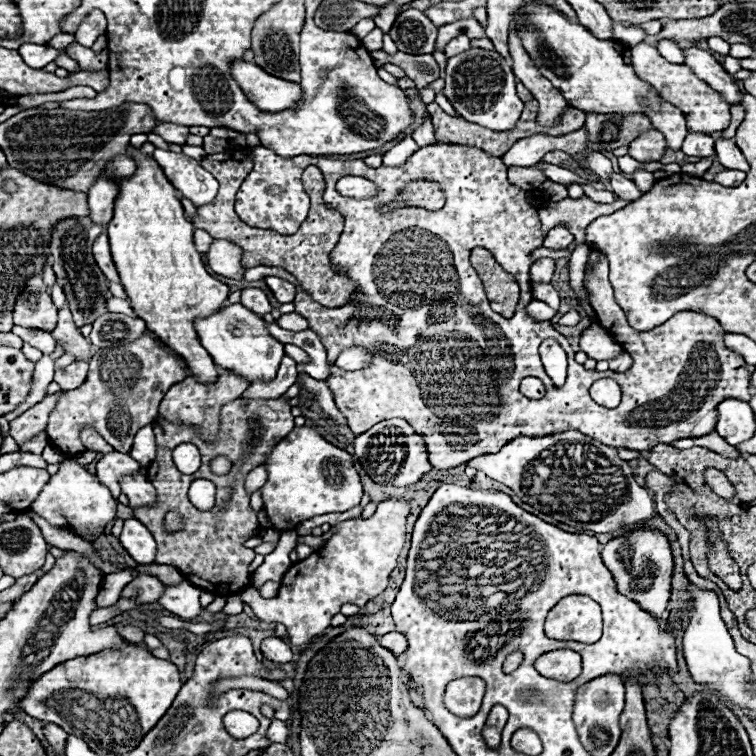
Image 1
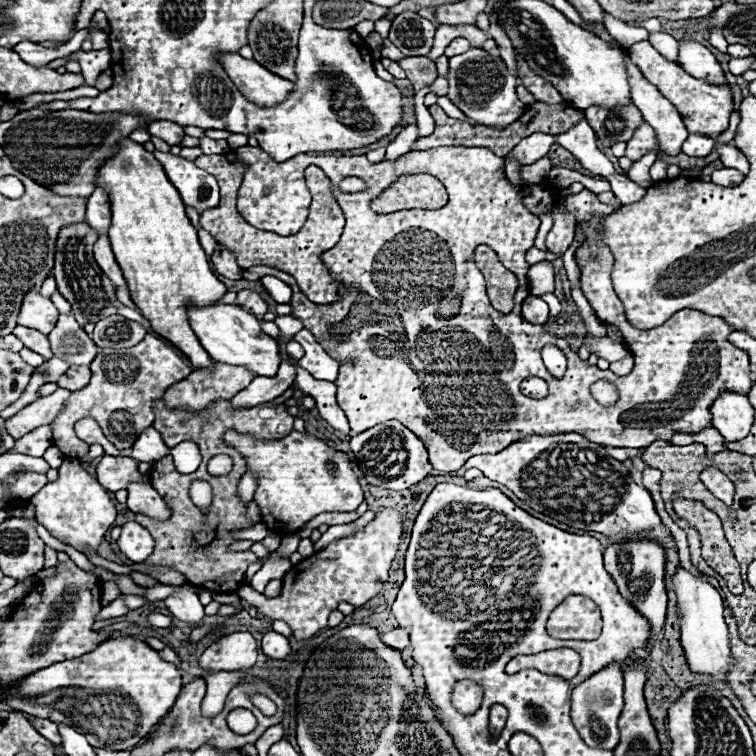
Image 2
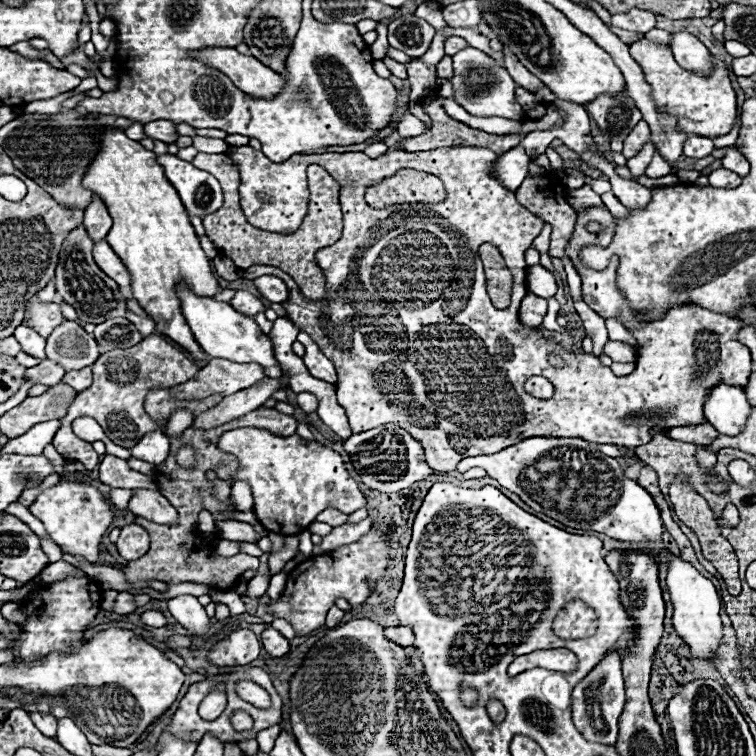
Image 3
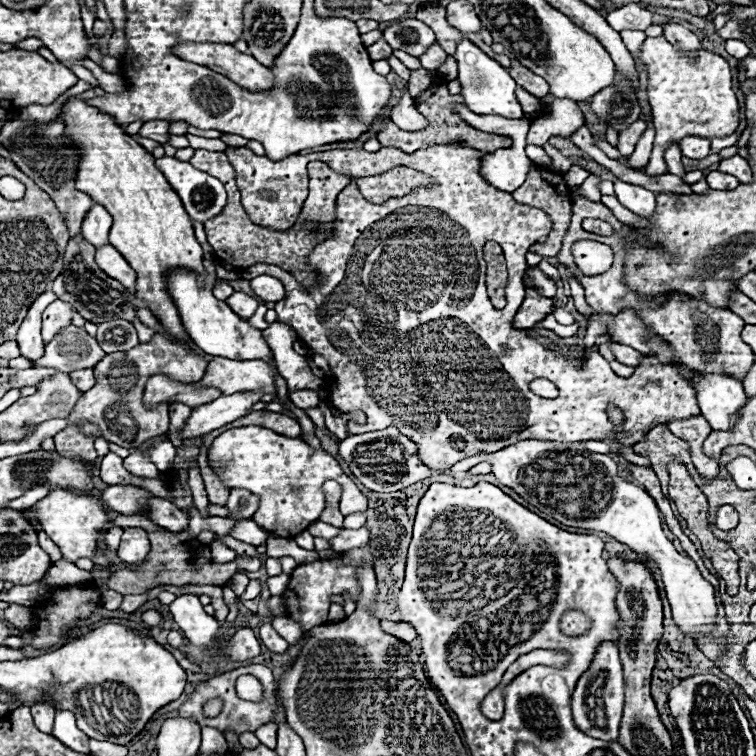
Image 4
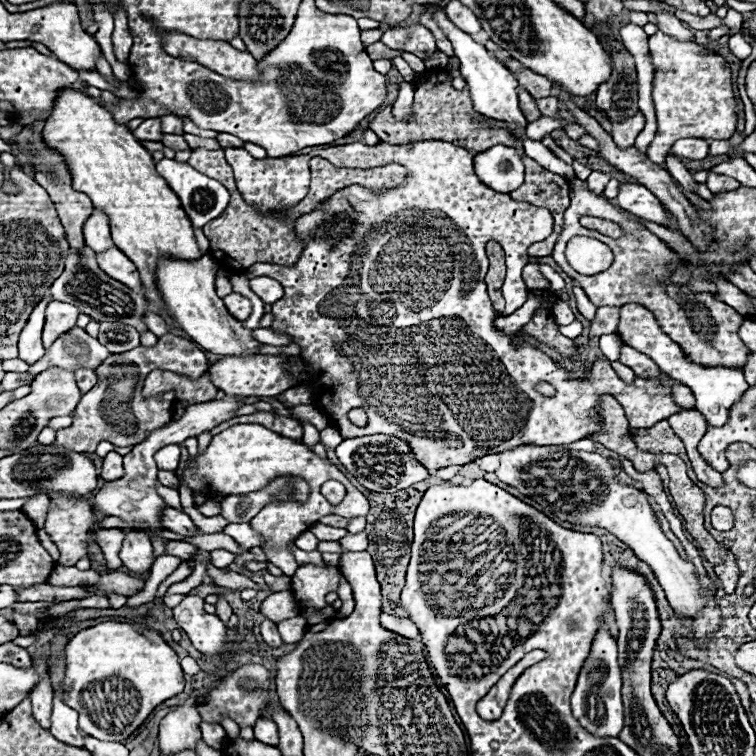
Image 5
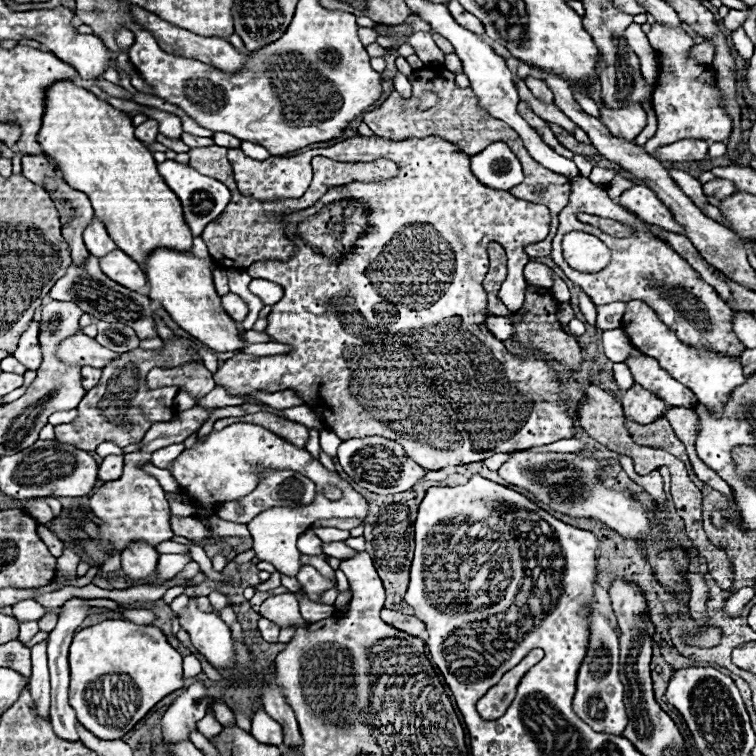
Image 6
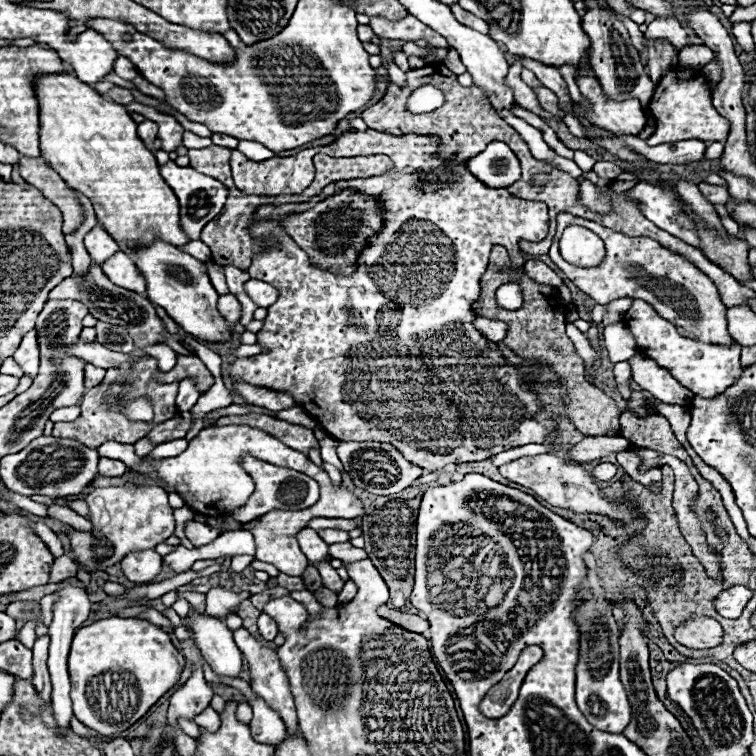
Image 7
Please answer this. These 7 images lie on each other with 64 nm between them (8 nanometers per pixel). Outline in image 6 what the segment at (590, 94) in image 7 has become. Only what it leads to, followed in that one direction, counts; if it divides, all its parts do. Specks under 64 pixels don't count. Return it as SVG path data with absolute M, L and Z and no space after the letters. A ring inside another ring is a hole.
M598 102L598 108L600 108L600 120L604 122L604 126L618 138L634 140L646 126L646 112L642 110L640 104L608 108L602 102Z

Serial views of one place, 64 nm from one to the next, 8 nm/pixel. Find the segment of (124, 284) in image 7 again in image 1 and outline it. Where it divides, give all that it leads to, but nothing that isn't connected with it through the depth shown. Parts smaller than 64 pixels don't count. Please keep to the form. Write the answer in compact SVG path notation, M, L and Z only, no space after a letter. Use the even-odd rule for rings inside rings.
M100 234L94 242L94 258L96 258L96 264L100 266L100 270L104 272L104 276L110 280L110 282L120 282L120 276L118 276L118 270L112 262L112 256L110 256L110 244L108 244L108 236L106 234Z

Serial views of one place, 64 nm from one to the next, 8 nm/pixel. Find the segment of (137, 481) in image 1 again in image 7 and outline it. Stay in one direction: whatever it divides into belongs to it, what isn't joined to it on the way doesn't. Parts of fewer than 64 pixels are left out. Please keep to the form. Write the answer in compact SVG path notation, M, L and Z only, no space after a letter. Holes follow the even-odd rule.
M188 522L188 524L186 524L186 536L188 536L188 540L190 540L196 548L202 548L202 546L214 542L214 540L220 536L220 532L218 532L216 528L212 528L212 526L208 526L208 524Z

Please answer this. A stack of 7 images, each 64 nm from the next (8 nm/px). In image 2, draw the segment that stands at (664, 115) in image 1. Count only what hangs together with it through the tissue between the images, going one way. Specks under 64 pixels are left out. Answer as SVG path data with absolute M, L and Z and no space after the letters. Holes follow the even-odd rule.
M626 48L622 50L624 50L626 74L630 80L632 102L642 112L644 120L654 128L660 152L668 156L678 156L688 136L686 128L682 126L682 116L676 112L676 108L666 98L660 96L660 92L652 84L648 84L648 80L642 76L638 66L630 60Z

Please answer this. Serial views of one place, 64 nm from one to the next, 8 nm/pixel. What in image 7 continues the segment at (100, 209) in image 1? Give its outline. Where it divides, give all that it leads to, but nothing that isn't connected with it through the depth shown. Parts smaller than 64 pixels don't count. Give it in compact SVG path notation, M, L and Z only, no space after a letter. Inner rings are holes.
M96 226L94 230L90 230L84 238L84 244L92 262L96 262L98 266L104 264L110 256L114 256L114 252L120 250L116 240L102 226Z

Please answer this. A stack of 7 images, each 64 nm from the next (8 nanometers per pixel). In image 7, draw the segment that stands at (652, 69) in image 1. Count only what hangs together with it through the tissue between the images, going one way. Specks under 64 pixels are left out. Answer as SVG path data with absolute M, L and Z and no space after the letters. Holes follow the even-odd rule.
M656 18L648 24L646 36L654 40L668 40L676 50L688 46L686 30L678 18ZM670 70L656 86L656 92L650 100L650 112L656 118L656 132L648 138L650 146L658 146L670 140L690 140L690 136L698 136L698 140L706 142L726 140L728 136L730 124L714 110L708 82L698 70Z

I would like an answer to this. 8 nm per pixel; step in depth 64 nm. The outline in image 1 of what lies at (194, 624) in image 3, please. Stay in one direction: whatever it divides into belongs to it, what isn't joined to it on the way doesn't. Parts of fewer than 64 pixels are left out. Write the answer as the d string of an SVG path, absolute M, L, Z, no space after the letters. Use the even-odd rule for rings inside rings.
M184 580L178 586L168 586L158 602L166 610L170 610L172 614L176 614L180 618L186 618L186 620L192 620L192 618L198 618L200 612L202 612L202 606L198 602L200 592L202 590L198 586Z

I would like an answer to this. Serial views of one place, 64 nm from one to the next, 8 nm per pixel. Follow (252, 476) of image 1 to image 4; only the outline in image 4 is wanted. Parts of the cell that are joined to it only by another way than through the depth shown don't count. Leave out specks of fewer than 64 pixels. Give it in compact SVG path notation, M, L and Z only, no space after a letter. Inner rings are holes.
M230 490L226 508L230 512L230 518L238 522L238 520L252 518L254 512L258 510L258 502L260 502L260 498L248 490Z

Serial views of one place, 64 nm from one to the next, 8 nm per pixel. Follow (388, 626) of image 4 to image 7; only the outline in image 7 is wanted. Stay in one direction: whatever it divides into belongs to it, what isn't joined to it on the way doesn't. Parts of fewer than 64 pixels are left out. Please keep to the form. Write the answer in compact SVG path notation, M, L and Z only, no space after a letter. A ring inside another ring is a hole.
M382 604L378 608L378 614L410 632L416 632L416 634L422 634L426 638L430 638L430 626L428 626L428 620L426 618L420 618L416 614L408 614L408 612L400 612L400 610L392 610L388 608L386 604Z

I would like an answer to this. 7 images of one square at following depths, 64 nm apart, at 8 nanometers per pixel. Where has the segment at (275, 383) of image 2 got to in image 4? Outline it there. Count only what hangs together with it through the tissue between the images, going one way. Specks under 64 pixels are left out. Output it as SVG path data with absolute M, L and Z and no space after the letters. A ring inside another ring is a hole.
M244 392L244 394L232 394L232 396L220 396L210 404L202 404L198 408L192 408L188 420L184 422L184 428L178 432L182 440L192 436L204 436L206 432L212 432L214 428L220 428L238 416L244 416L248 408L256 402L260 402L262 392Z

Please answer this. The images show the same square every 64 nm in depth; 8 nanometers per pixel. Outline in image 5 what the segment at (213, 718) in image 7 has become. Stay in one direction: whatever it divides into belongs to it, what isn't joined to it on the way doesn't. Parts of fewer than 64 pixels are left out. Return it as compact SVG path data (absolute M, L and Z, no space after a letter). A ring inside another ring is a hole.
M202 722L200 724L200 730L202 730L202 738L208 746L216 748L216 750L222 750L226 746L226 732L220 724L210 724L210 722Z

